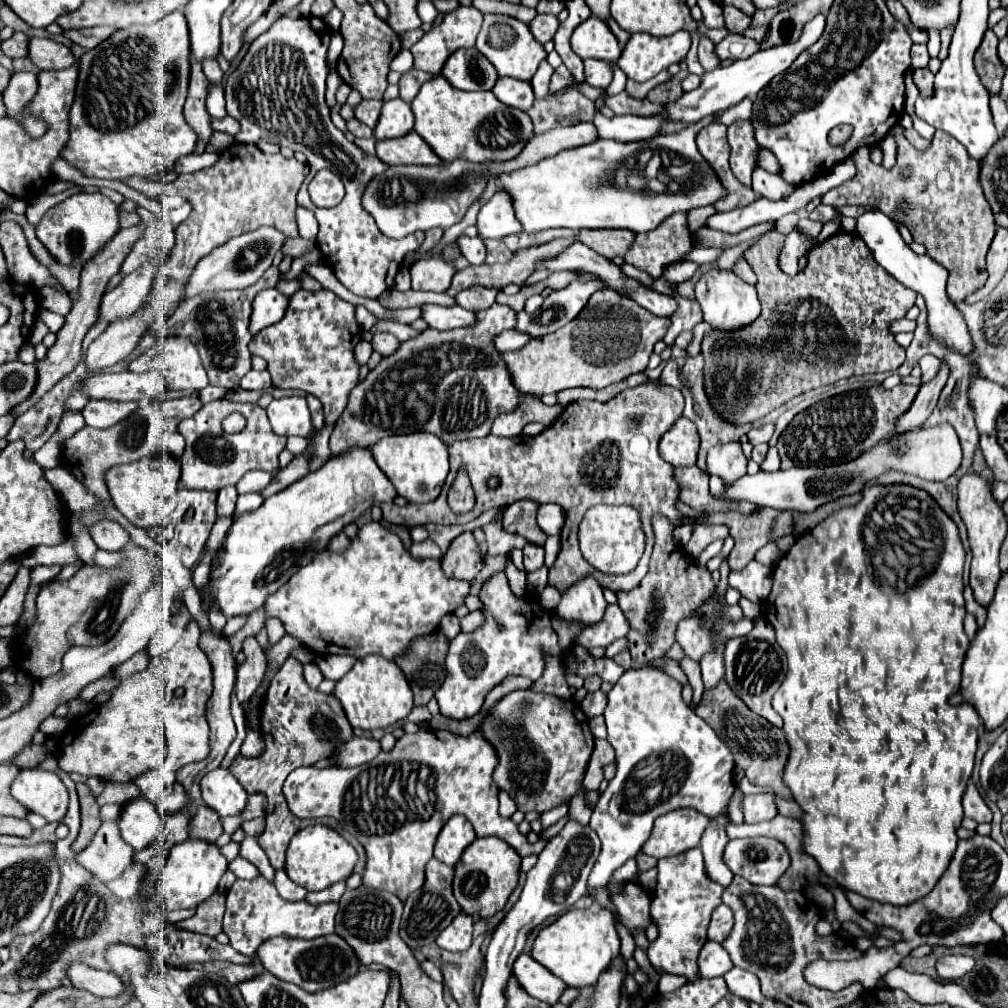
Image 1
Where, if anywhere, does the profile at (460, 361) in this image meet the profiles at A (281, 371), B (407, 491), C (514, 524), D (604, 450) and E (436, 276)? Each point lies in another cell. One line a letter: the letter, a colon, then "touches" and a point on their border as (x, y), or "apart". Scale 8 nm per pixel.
A: touches (346, 403)
B: touches (411, 433)
C: apart
D: touches (469, 439)
E: apart

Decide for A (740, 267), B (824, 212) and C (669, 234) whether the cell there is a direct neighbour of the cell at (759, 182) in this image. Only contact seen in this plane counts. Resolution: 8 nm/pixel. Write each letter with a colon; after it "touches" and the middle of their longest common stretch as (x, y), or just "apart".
A: apart
B: apart
C: apart

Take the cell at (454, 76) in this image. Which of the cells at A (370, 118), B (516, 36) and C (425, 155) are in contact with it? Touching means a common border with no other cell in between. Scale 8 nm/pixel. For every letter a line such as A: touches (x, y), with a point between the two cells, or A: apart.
A: apart
B: touches (488, 59)
C: apart

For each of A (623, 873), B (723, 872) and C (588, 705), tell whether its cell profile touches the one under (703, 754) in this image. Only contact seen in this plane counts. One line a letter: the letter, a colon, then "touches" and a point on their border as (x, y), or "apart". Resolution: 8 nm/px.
A: touches (620, 867)
B: touches (717, 815)
C: touches (606, 704)

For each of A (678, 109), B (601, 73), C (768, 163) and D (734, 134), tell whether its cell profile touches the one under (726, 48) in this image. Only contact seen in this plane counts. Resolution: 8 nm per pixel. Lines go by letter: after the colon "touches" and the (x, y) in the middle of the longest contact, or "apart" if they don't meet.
A: touches (748, 56)
B: apart
C: apart
D: apart

